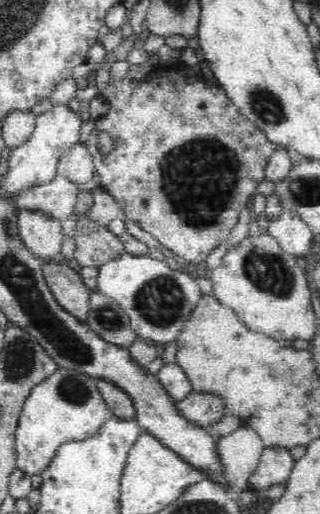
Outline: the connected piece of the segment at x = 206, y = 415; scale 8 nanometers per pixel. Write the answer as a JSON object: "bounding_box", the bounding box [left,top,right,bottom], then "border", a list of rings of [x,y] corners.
{"bounding_box":[175,392,225,429],"border":[[[191,392],[187,397],[175,401],[175,406],[179,408],[181,416],[185,416],[187,420],[205,429],[210,429],[213,423],[216,423],[225,415],[225,404],[223,404],[223,400],[219,398],[219,394],[213,394],[211,392]]]}

